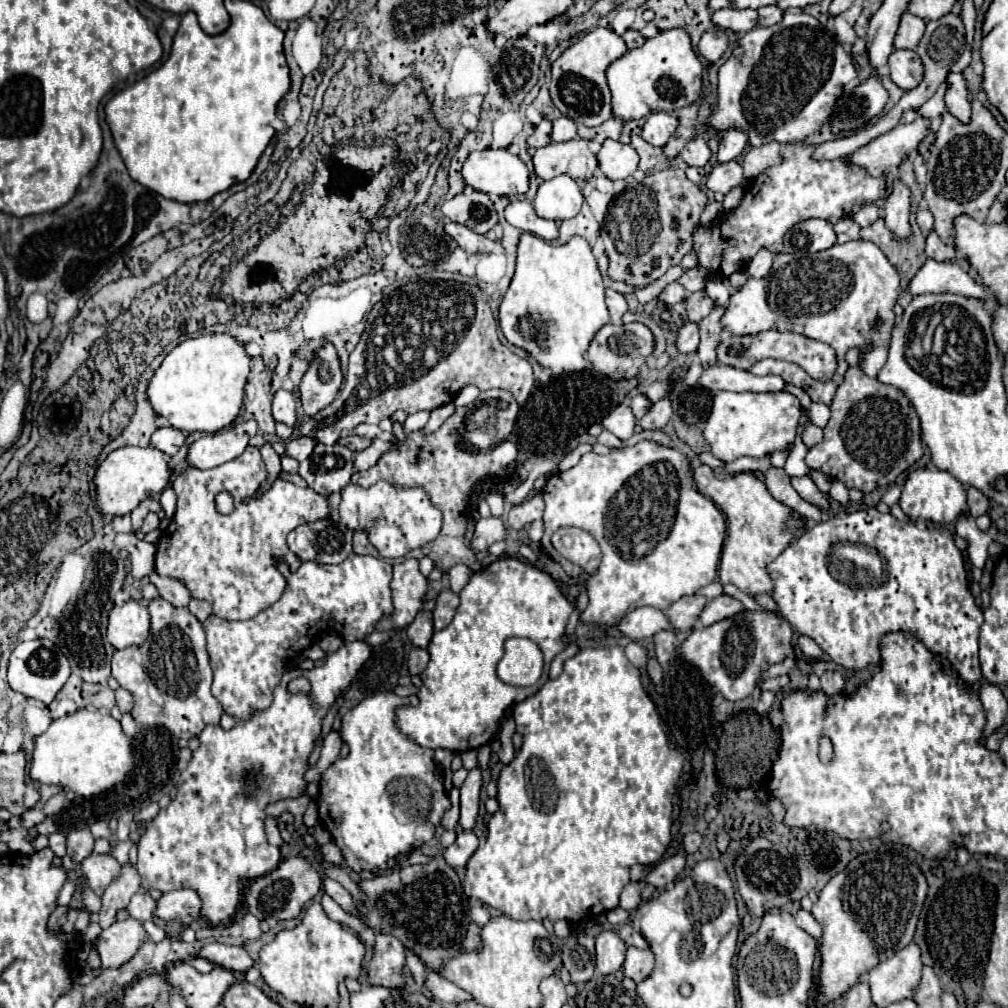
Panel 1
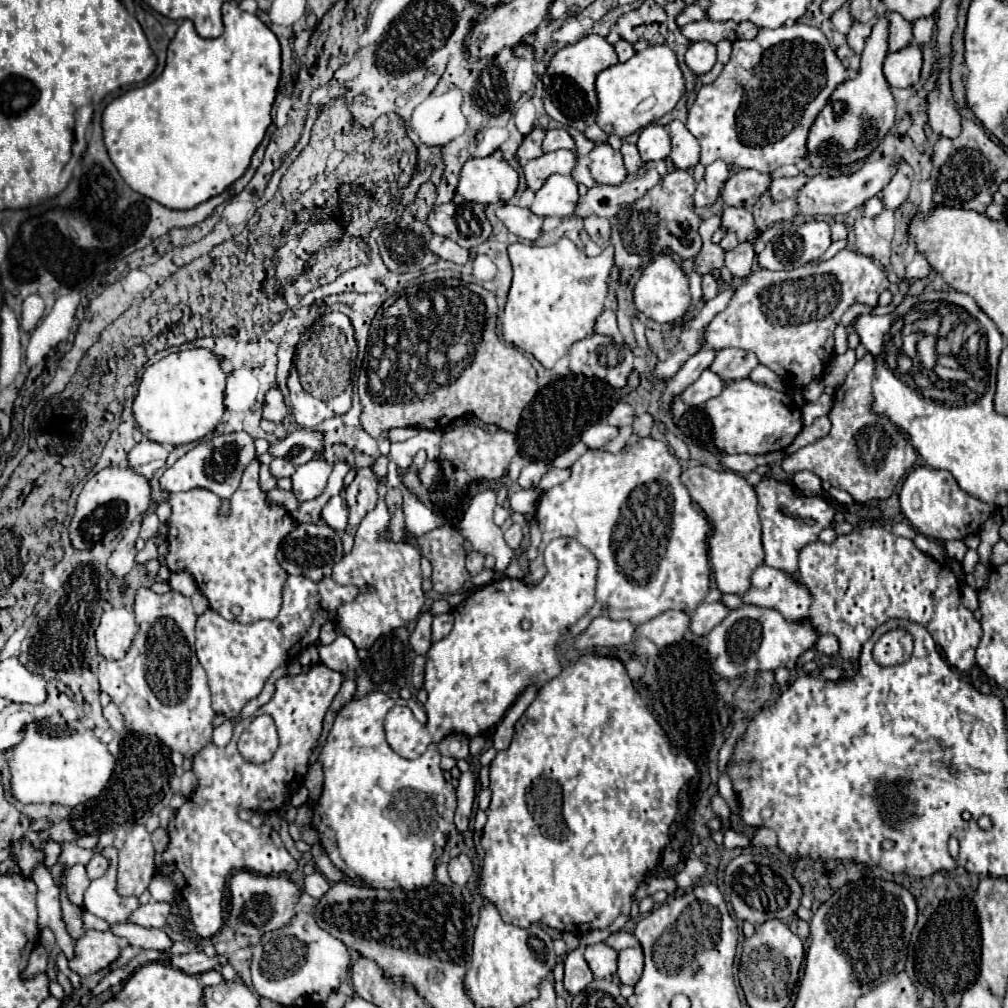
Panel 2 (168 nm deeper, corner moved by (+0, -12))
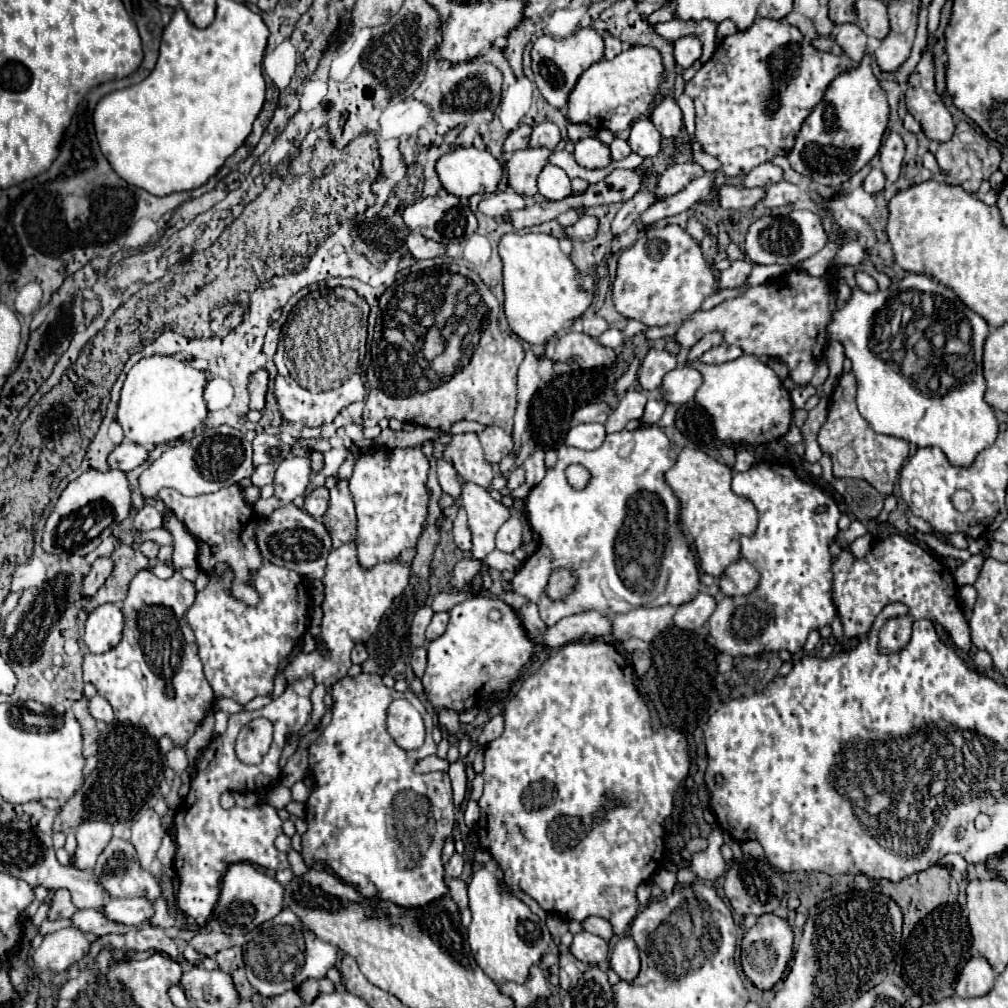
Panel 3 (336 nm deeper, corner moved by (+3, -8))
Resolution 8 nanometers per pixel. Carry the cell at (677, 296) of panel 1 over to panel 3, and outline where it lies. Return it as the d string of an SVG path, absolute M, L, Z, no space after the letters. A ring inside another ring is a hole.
M666 225L660 229L644 229L640 239L620 255L616 281L612 285L612 301L618 313L642 321L648 327L680 327L714 291L716 275L704 261L700 247L684 229Z

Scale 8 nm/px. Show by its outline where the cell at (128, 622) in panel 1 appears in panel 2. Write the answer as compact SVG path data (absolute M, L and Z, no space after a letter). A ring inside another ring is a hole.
M125 607L109 609L101 615L95 629L97 651L105 659L121 659L129 651L129 645L137 633L137 623L131 611Z

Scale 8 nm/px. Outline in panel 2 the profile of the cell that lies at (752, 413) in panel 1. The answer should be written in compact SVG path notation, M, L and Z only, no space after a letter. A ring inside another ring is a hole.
M749 377L737 381L725 381L721 395L705 403L705 411L711 417L715 431L715 447L725 453L749 453L765 455L783 451L793 443L801 431L801 407L787 393L775 391L763 383L755 383Z

